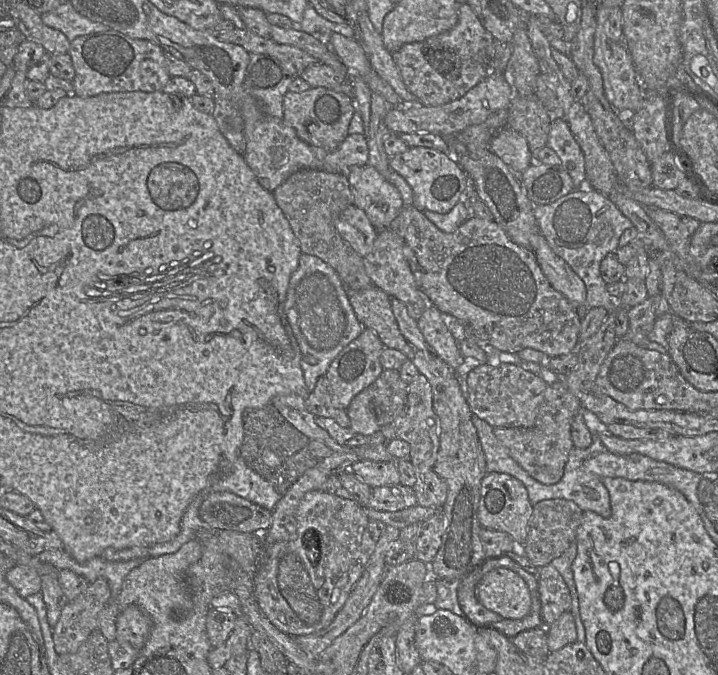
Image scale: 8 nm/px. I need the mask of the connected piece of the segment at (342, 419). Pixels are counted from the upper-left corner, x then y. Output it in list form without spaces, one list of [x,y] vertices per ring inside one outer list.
[[[326,374],[317,380],[314,390],[305,399],[305,405],[315,417],[332,418],[343,428],[350,428],[351,426],[347,411],[336,408],[331,403]]]

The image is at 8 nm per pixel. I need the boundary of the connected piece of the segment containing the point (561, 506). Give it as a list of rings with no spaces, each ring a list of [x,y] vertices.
[[[554,498],[533,504],[527,539],[519,548],[536,568],[551,564],[552,560],[560,557],[576,540],[582,516],[582,509],[571,500]]]

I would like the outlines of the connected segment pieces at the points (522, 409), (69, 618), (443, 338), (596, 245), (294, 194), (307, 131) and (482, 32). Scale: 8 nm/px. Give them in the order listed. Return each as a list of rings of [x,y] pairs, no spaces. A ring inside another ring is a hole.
[[[489,360],[461,379],[463,393],[472,413],[497,427],[529,428],[534,425],[539,407],[549,384],[540,376],[515,363]]]
[[[98,578],[84,592],[68,601],[52,628],[58,655],[75,653],[88,636],[98,629],[98,615],[111,598],[106,579]]]
[[[431,304],[417,320],[426,343],[455,371],[462,364],[464,356],[459,349],[459,341],[448,326],[448,318]]]
[[[588,187],[573,190],[555,202],[534,206],[534,216],[539,230],[553,252],[562,258],[582,279],[586,287],[588,308],[603,307],[608,313],[615,313],[617,340],[628,331],[629,308],[622,308],[617,299],[609,295],[607,284],[600,274],[600,263],[611,252],[615,252],[623,232],[633,227],[632,222],[602,193]]]
[[[300,169],[290,175],[272,193],[289,221],[302,253],[315,255],[328,263],[348,290],[362,290],[374,286],[366,273],[364,258],[342,238],[335,227],[335,220],[340,213],[354,202],[346,173]]]
[[[313,87],[301,93],[288,91],[283,100],[283,122],[292,127],[301,140],[326,151],[334,151],[348,137],[349,125],[356,111],[351,97],[325,87]]]
[[[465,2],[459,5],[458,22],[451,30],[421,42],[405,44],[392,54],[406,87],[420,103],[424,106],[441,106],[462,98],[490,73],[490,61],[499,51],[499,46],[501,42],[493,37],[473,7]]]

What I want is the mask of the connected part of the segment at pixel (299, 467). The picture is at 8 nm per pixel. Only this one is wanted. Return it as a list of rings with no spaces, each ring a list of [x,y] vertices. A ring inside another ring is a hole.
[[[272,403],[244,413],[244,437],[240,454],[246,464],[269,481],[282,496],[319,461],[309,450],[309,441],[310,439],[291,425]]]

